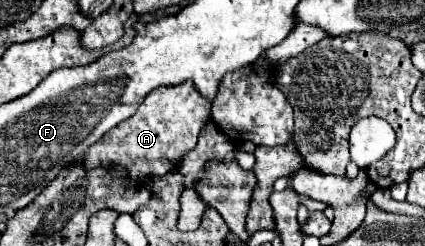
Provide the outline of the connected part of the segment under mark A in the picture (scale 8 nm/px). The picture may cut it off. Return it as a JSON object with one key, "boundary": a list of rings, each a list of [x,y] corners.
{"boundary":[[[178,83],[174,87],[154,89],[138,107],[138,111],[106,133],[84,157],[86,167],[108,167],[110,163],[124,165],[130,171],[130,183],[136,187],[146,185],[154,175],[164,175],[178,169],[180,159],[194,149],[200,129],[210,117],[210,103],[194,91],[194,83]]]}

